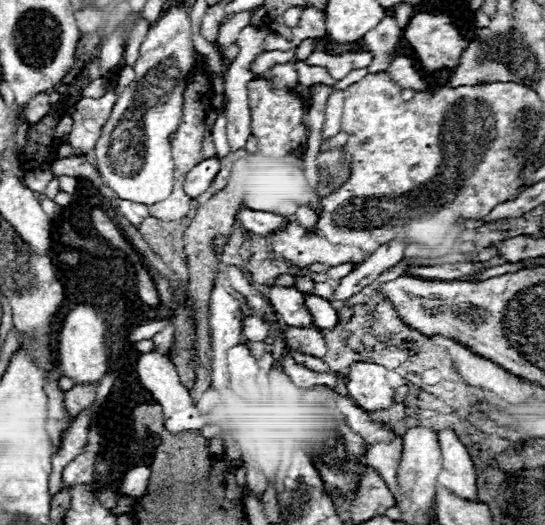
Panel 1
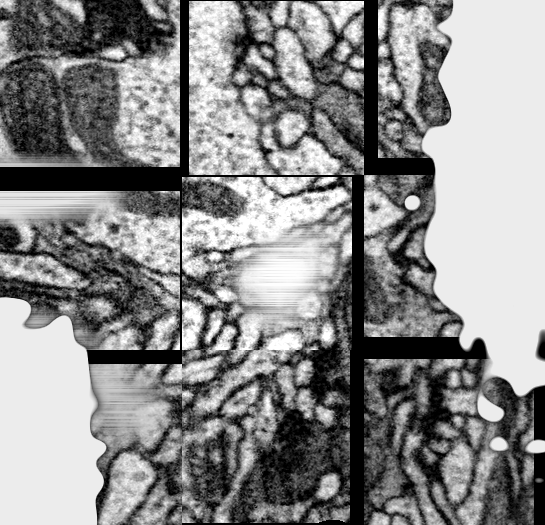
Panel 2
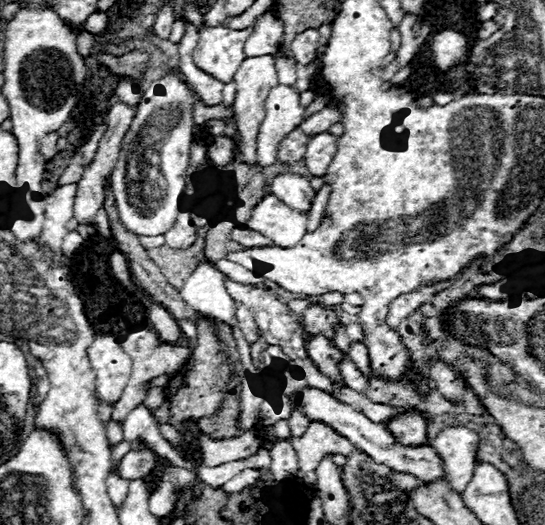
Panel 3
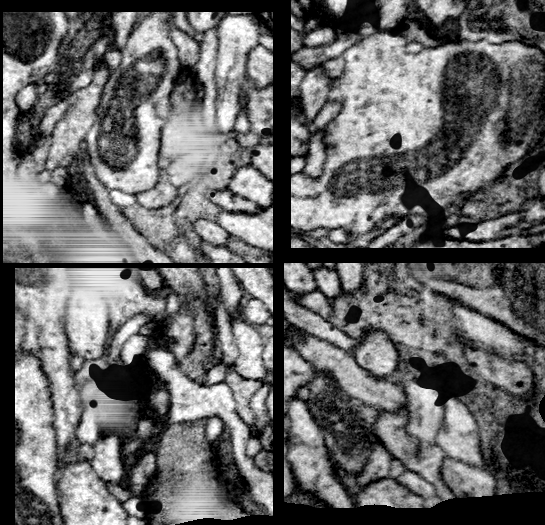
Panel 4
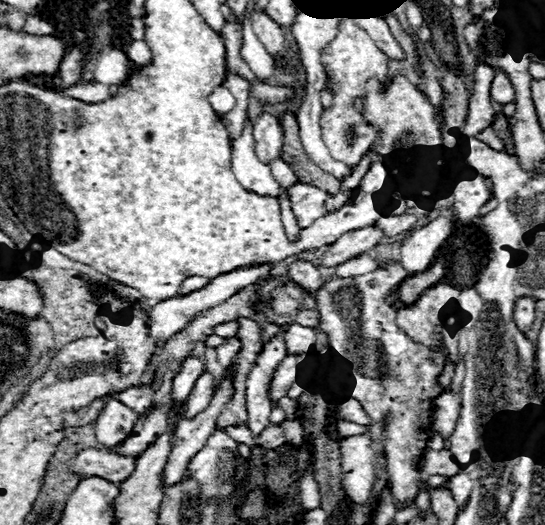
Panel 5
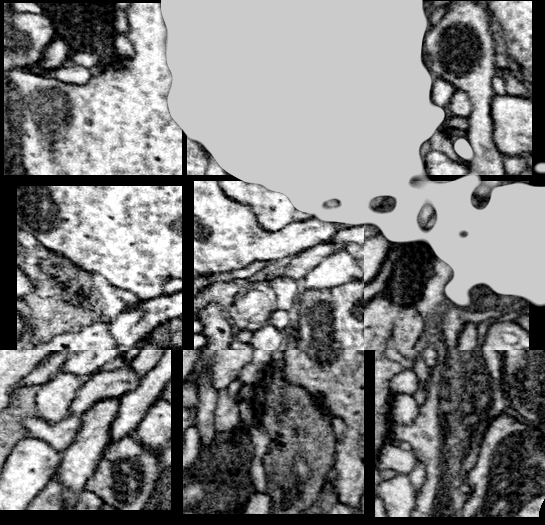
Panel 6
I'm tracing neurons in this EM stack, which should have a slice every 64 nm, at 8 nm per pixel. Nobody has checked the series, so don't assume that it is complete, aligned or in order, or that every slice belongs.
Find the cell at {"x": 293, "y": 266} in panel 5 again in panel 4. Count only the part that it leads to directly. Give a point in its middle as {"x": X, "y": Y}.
{"x": 231, "y": 290}

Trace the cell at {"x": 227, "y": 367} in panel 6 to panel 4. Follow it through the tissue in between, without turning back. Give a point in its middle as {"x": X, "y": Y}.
{"x": 358, "y": 384}

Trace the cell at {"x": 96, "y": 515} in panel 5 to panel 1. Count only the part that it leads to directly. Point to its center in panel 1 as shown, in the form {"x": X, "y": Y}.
{"x": 459, "y": 474}

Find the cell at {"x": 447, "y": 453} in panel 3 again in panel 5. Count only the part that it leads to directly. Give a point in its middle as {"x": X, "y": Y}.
{"x": 114, "y": 424}

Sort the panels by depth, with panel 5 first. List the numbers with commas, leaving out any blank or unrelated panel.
5, 6, 2, 3, 4, 1

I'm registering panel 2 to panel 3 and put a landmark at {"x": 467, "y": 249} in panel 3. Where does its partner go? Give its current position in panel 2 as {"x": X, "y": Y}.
{"x": 111, "y": 232}

